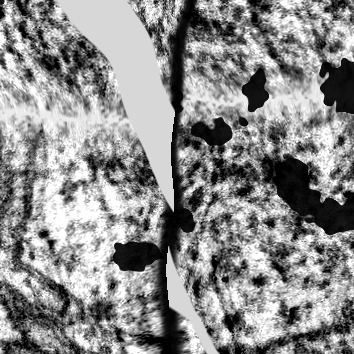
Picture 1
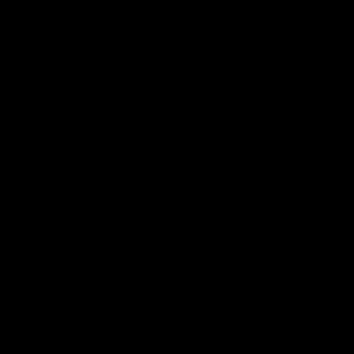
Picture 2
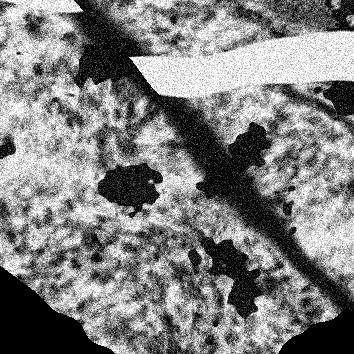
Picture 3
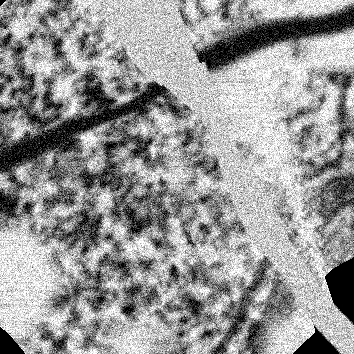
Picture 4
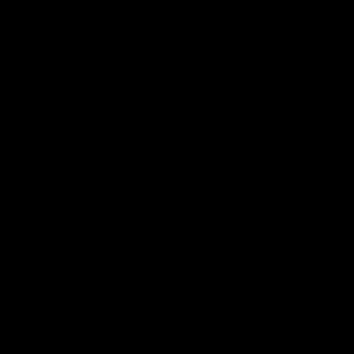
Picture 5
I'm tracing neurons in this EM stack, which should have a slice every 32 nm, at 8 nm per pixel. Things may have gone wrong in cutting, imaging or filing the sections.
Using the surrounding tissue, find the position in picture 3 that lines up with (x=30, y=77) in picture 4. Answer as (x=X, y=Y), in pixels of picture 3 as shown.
(x=64, y=251)

